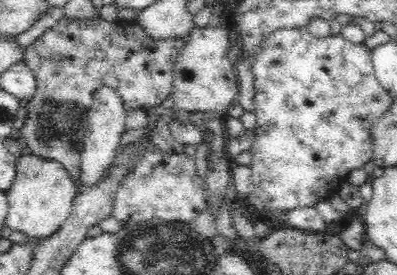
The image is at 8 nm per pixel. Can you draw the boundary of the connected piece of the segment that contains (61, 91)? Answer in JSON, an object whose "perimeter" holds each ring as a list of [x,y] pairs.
{"perimeter":[[[67,16],[57,20],[55,26],[49,28],[22,54],[22,60],[35,76],[36,88],[32,100],[26,107],[27,118],[20,128],[20,136],[26,140],[32,153],[49,160],[58,160],[73,179],[78,181],[84,129],[98,90],[109,88],[115,91],[123,102],[126,114],[133,110],[150,112],[156,105],[161,105],[171,92],[174,82],[174,62],[185,46],[185,38],[153,38],[135,21],[117,18],[114,22],[108,22],[98,16],[91,20]]]}

